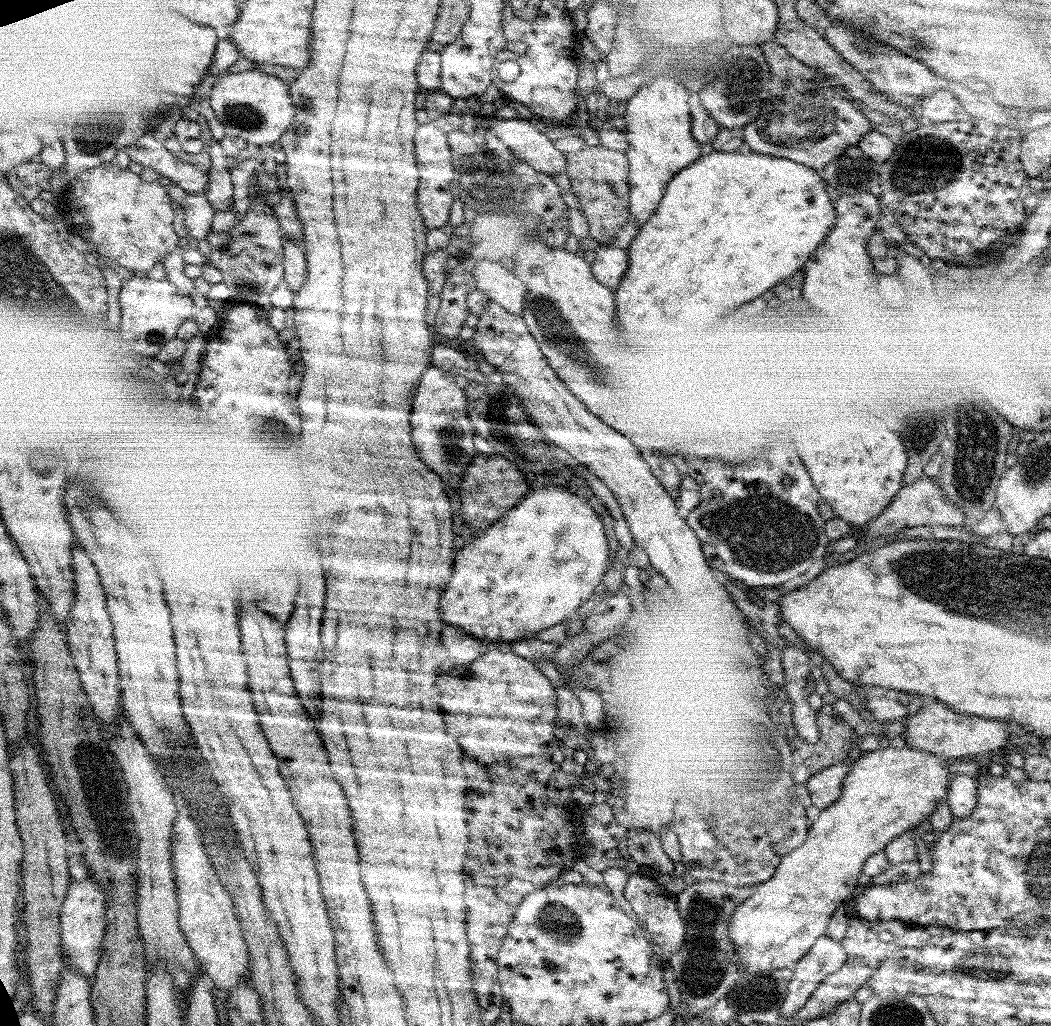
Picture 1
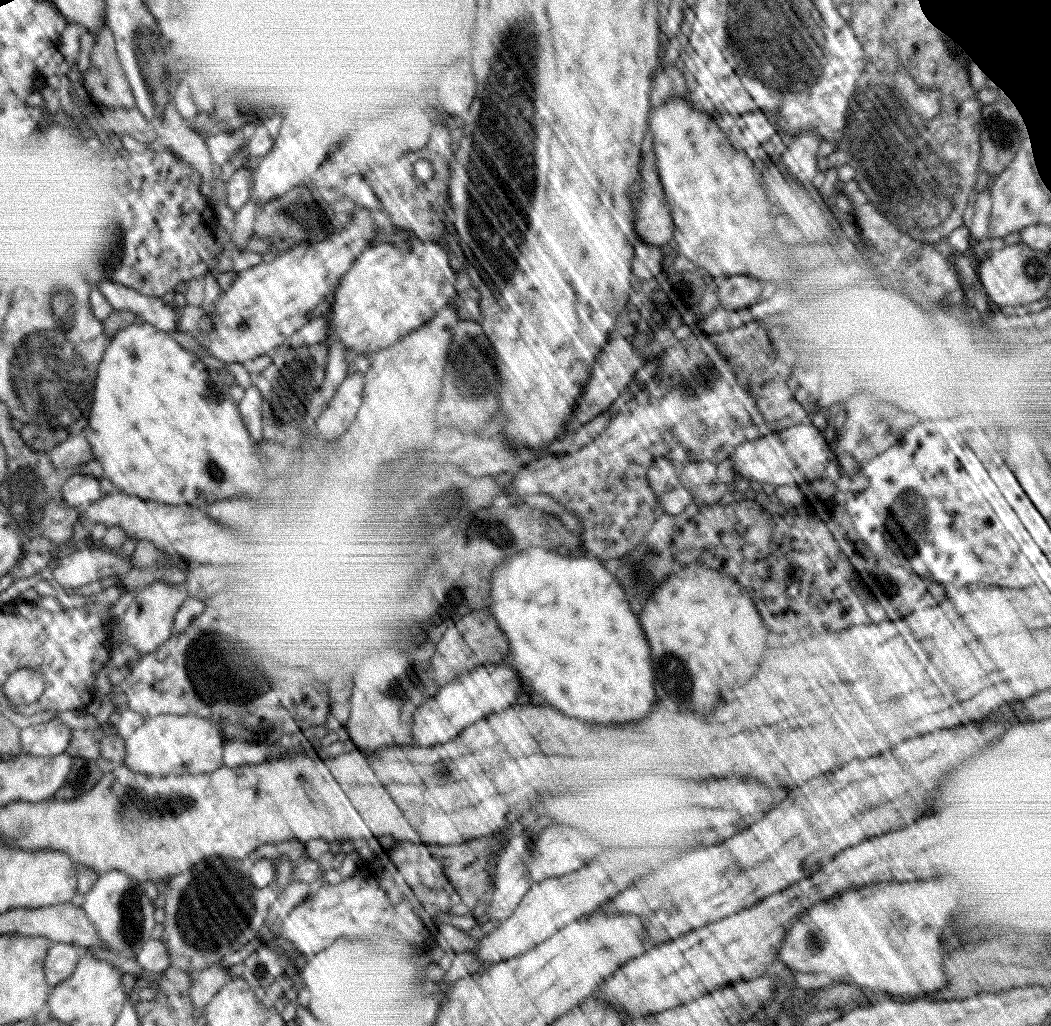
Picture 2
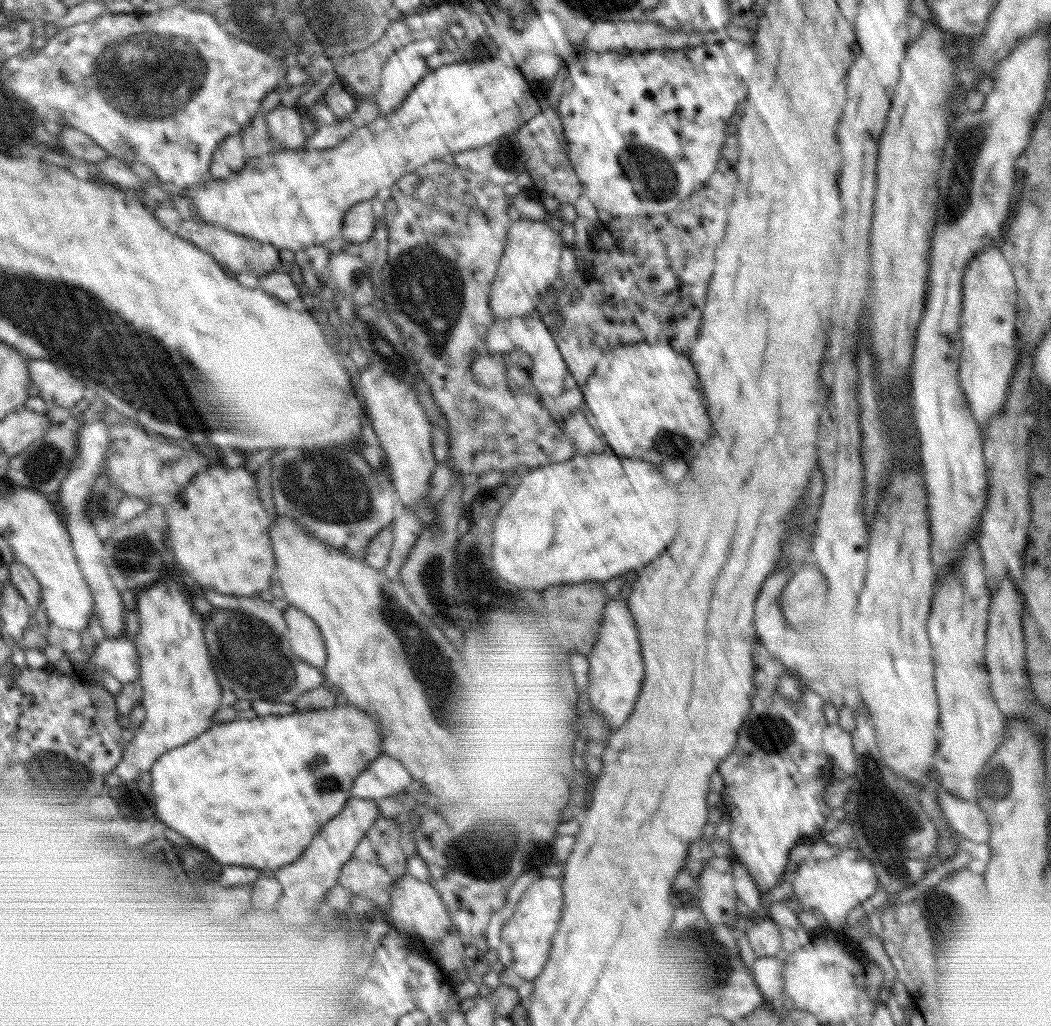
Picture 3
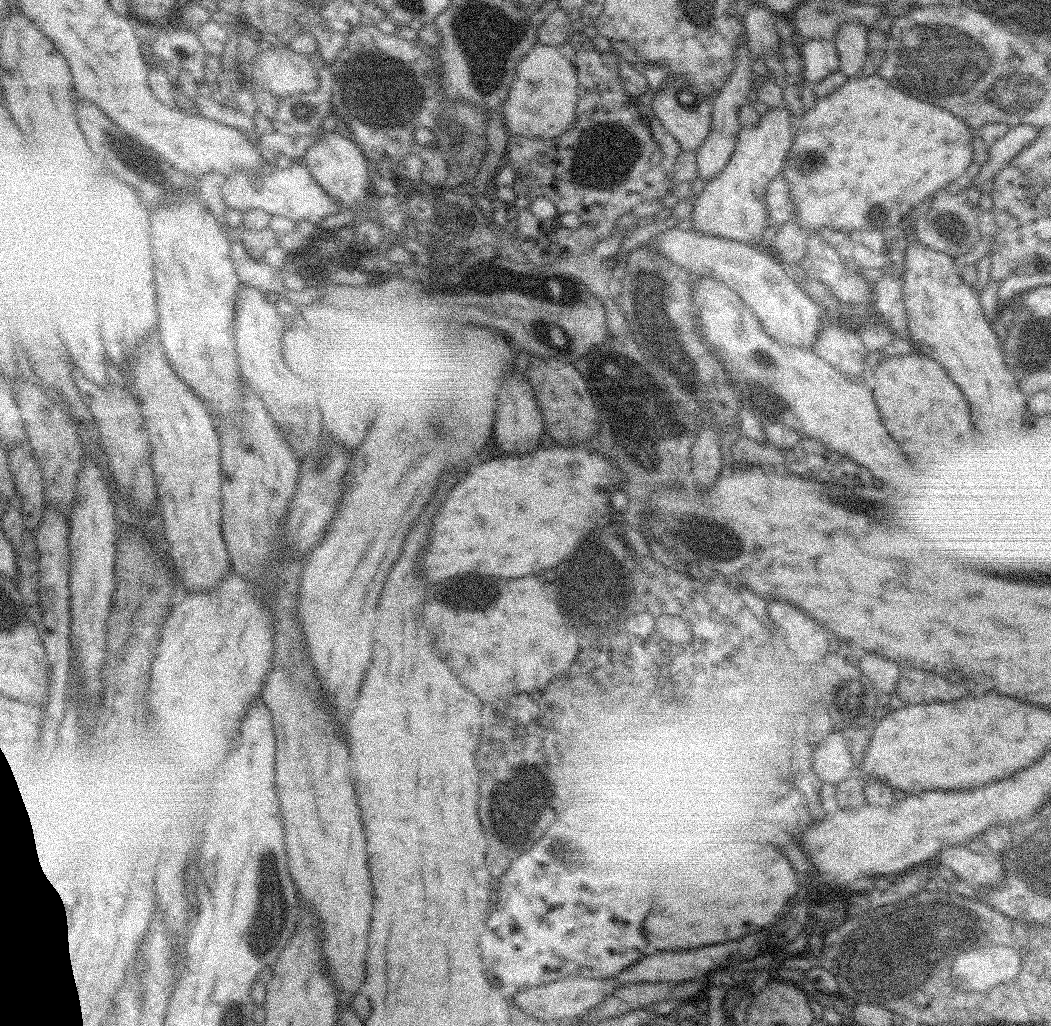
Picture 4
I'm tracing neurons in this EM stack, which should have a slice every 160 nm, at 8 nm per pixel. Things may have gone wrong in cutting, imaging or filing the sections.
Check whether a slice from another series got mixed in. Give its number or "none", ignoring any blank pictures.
none

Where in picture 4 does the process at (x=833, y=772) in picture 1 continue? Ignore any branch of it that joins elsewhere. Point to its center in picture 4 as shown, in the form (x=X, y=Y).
(x=832, y=762)

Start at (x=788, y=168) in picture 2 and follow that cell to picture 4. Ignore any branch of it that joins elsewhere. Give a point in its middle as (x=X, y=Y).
(x=982, y=869)

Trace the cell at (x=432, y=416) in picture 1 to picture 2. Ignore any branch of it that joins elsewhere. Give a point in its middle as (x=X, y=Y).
(x=486, y=691)

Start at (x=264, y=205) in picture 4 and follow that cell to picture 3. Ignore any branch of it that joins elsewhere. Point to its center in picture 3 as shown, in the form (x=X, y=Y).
(x=835, y=887)

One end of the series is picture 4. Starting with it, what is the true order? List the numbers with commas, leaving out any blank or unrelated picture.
4, 2, 3, 1

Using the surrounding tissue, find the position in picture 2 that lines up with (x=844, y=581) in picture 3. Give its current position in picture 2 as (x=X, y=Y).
(x=614, y=880)

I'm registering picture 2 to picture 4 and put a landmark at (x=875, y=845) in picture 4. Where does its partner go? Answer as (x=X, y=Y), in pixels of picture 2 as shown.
(x=820, y=229)

